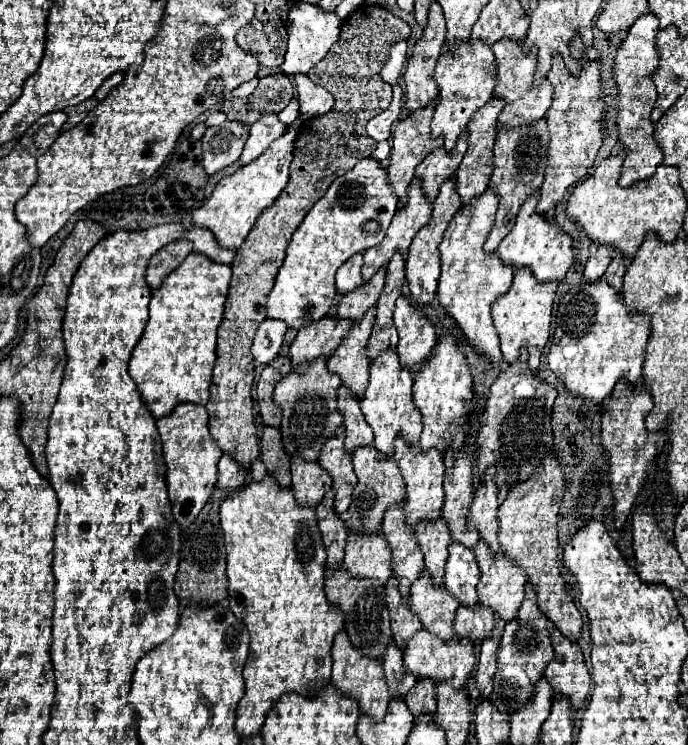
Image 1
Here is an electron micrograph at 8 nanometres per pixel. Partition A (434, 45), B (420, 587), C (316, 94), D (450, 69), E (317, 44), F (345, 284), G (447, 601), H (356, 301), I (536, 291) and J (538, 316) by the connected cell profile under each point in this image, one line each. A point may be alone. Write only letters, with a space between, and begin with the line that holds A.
A
B G
C
D
E
F
H
I J

